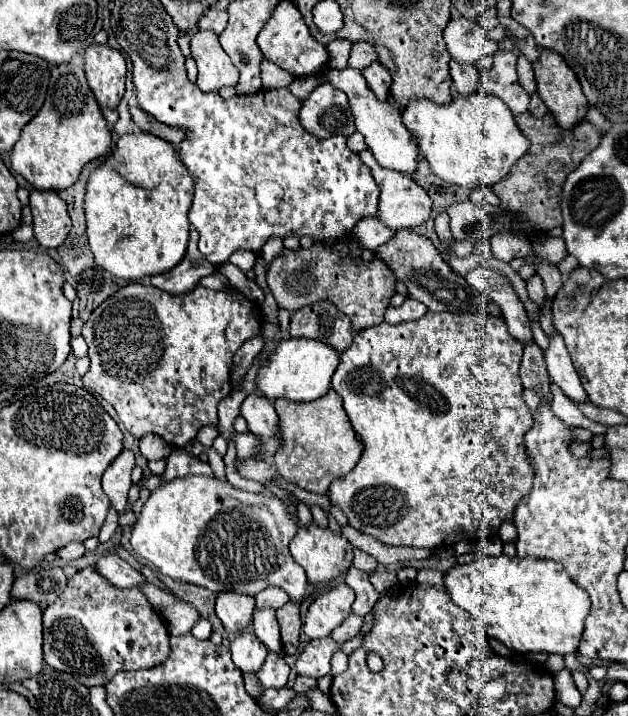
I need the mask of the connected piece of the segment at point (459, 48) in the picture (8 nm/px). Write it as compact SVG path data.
M467 18L449 20L443 40L451 52L451 58L461 64L475 64L487 52L491 54L491 40L483 34L483 28Z

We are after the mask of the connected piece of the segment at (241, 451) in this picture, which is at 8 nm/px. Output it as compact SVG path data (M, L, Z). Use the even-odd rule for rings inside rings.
M235 434L235 448L239 458L251 458L251 450L255 450L255 438L249 438L249 434Z

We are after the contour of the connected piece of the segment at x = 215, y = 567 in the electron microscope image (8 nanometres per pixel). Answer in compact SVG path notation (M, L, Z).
M183 476L161 484L149 494L139 514L139 520L133 524L131 546L135 554L151 562L163 576L179 582L197 584L213 592L235 590L249 596L255 596L271 584L283 588L293 602L299 602L307 592L309 580L303 566L299 566L289 554L289 542L295 536L295 530L297 522L289 518L285 506L277 498L245 492L233 488L229 482L215 482L215 478L207 476Z

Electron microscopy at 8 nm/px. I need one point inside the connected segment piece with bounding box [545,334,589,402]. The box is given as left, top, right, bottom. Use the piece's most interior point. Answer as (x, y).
(558, 361)

